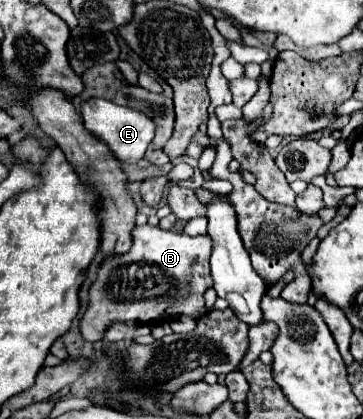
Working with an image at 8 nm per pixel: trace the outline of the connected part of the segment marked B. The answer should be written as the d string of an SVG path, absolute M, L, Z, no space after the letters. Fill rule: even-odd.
M150 225L134 227L132 235L134 235L132 249L124 255L114 255L104 259L104 263L98 269L98 279L90 287L90 305L80 321L80 333L88 341L100 341L112 323L126 323L126 321L150 323L172 315L188 315L192 319L200 319L208 313L204 305L204 293L206 289L212 287L212 275L208 265L212 253L212 239L208 235L190 237L186 233L164 231L160 227L150 227Z

